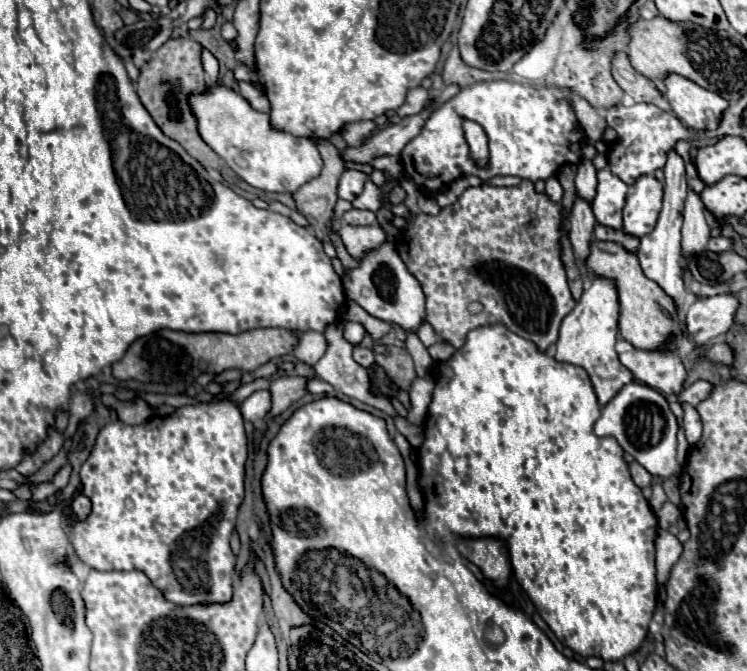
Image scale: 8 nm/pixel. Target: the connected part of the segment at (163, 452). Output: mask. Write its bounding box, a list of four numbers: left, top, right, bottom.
[68,400,248,606]

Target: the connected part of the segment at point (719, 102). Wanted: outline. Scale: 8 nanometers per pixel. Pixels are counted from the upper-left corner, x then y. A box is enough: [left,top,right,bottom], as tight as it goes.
[664,74,728,132]

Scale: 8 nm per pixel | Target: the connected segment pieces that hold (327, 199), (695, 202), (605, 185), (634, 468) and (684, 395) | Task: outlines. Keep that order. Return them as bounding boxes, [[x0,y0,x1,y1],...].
[[294,140,346,234],[682,190,710,256],[592,168,628,230],[630,462,653,488],[680,380,714,406]]

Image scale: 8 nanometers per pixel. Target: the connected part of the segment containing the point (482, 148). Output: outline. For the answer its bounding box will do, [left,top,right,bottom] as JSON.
[462,120,488,168]

